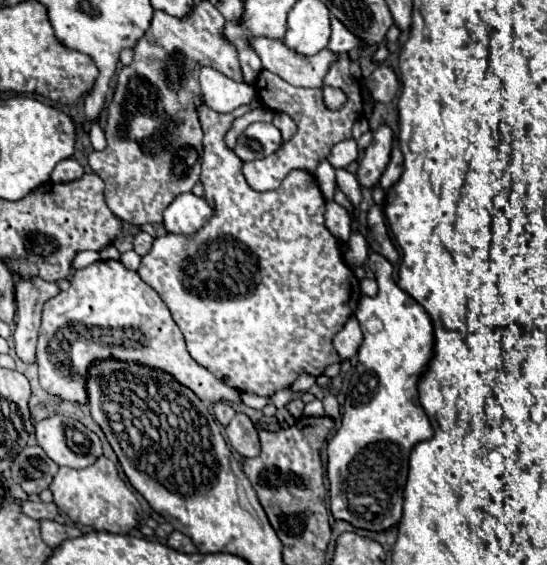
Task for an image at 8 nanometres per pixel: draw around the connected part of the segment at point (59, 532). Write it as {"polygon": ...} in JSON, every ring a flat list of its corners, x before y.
{"polygon":[[50,520,40,522,40,528,42,528,42,540,44,540,50,548,60,546,60,544,62,544,64,540,68,540,68,538,78,538,78,536,82,536,82,532,80,532,76,526,62,526,62,524,50,522]]}

